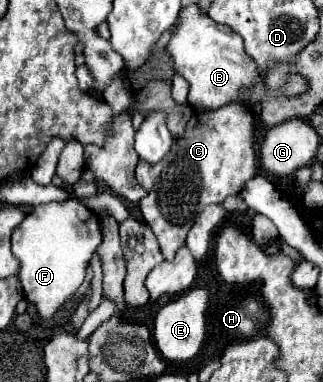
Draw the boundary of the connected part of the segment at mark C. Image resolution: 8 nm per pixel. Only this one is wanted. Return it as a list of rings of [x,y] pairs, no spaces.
[[[240,104],[196,112],[190,118],[184,136],[174,138],[172,150],[160,164],[146,164],[140,160],[136,166],[136,180],[148,190],[140,200],[140,212],[158,238],[164,258],[172,260],[176,250],[184,246],[186,234],[204,206],[222,204],[224,198],[236,196],[242,190],[242,184],[256,176],[256,170],[252,114]]]

